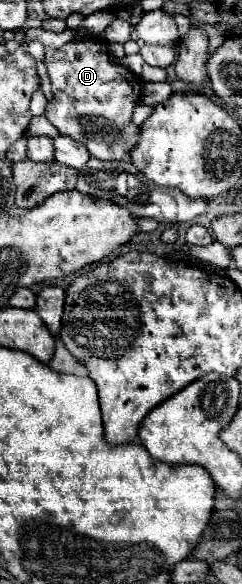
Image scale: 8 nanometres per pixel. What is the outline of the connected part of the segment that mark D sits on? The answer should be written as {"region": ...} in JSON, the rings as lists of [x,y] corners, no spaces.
{"region":[[[101,38],[73,40],[59,50],[47,48],[45,66],[53,86],[53,102],[45,110],[47,120],[51,120],[61,134],[85,144],[93,158],[125,160],[137,144],[137,126],[131,122],[131,114],[135,96],[137,102],[141,98],[139,78],[111,58],[109,44]]]}

